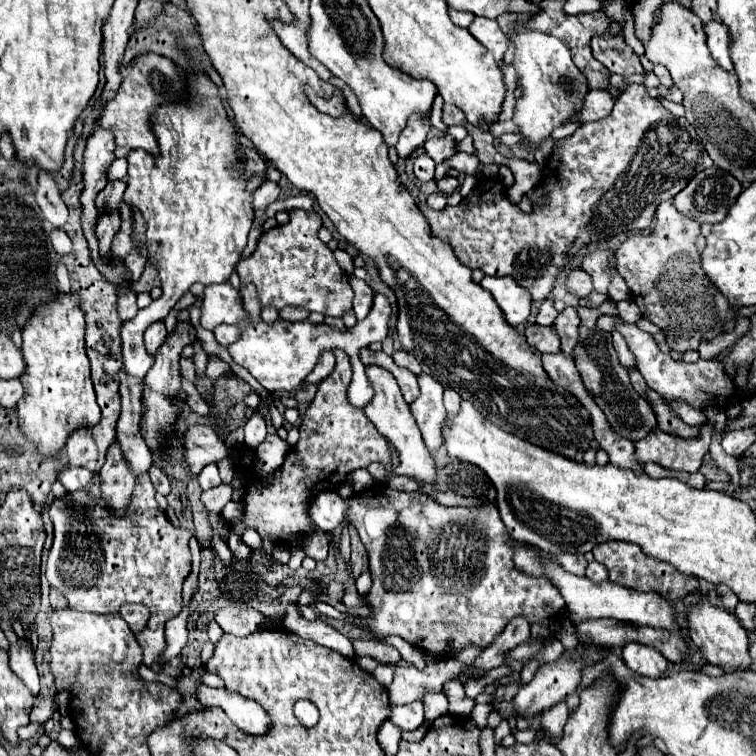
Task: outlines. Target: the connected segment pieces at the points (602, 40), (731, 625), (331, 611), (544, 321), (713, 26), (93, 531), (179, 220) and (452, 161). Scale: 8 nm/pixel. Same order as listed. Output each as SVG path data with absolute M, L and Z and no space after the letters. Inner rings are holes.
M594 36L592 38L592 54L598 62L602 62L612 74L632 76L642 72L642 64L638 56L626 46L624 36Z
M708 602L694 604L688 612L688 636L690 640L698 646L702 656L714 664L720 666L724 672L734 672L734 670L748 670L750 668L750 654L748 654L748 636L736 618L736 614L712 606Z
M316 601L315 608L316 608L317 612L319 612L320 614L325 615L329 618L341 620L344 622L348 621L345 614L338 611L337 609L335 609L334 607L332 607L331 605L329 605L327 603L324 603L321 601Z
M545 299L539 308L535 322L542 326L551 326L557 315L558 313L554 308L553 301Z
M710 20L708 24L704 24L704 32L706 32L706 46L708 46L712 58L726 72L730 72L734 66L732 66L732 60L730 60L728 30L726 30L726 26L722 26L722 22L718 22L718 20Z
M94 472L94 484L90 488L56 498L48 510L54 524L54 544L48 554L46 578L52 588L64 594L68 608L78 612L114 614L126 602L148 606L150 622L136 638L144 648L144 664L160 672L160 654L166 648L164 624L180 614L182 582L192 568L188 548L192 534L170 524L154 494L156 490L148 474L140 474L124 516L116 516L114 508L102 500L100 472Z
M198 70L188 72L188 76L190 76L188 96L182 102L158 106L150 118L150 126L160 148L158 158L150 156L141 149L131 150L126 156L128 188L124 196L126 196L126 202L132 204L146 220L148 256L152 264L158 268L158 274L162 280L162 296L154 300L148 308L142 308L134 320L122 326L124 370L134 376L144 376L146 370L150 370L154 362L154 358L150 358L150 354L146 352L144 340L142 340L144 328L150 326L150 322L165 318L192 284L200 282L204 286L210 286L216 282L226 282L234 270L236 260L246 248L248 232L254 222L252 194L246 190L246 180L242 178L242 172L236 170L236 164L244 162L244 158L240 158L242 152L238 152L240 150L238 134L234 126L228 122L226 110L222 106L222 98L218 94L218 86L206 74Z
M464 152L454 154L444 163L458 172L464 172L464 174L474 174L478 168L478 158L474 154L464 154Z

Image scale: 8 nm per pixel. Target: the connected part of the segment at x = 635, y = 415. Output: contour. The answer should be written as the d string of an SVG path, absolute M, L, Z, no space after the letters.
M580 324L578 326L578 344L574 346L574 362L576 362L576 368L584 382L584 388L588 390L592 400L598 404L598 408L606 414L614 432L618 432L620 436L624 436L632 442L638 442L638 440L646 438L646 434L650 430L656 428L654 410L650 408L650 404L644 398L640 398L634 392L628 372L618 364L618 356L612 346L610 332L604 332L598 328L590 330Z

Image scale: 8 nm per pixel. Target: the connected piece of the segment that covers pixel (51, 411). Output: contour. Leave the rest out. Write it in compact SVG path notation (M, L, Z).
M62 294L54 296L42 308L38 308L22 330L22 354L26 358L26 372L22 374L24 396L18 400L18 418L22 432L34 442L42 454L54 456L64 444L64 436L68 438L76 428L98 424L100 406L96 402L96 394L90 380L90 362L84 350L84 312L80 308L80 298L76 294Z

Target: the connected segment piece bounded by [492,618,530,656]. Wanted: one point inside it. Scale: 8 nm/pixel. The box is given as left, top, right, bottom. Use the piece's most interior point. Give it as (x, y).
(518, 630)

